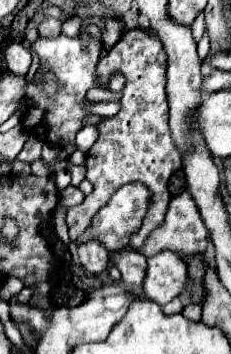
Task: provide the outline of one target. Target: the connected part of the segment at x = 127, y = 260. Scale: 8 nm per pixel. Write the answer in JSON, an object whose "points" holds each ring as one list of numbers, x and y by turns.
{"points":[[119,250,119,252,111,254,111,260,119,268,121,280,125,282,125,286,141,288,143,276,147,272,147,258,143,258,143,254,129,252,129,250]]}

